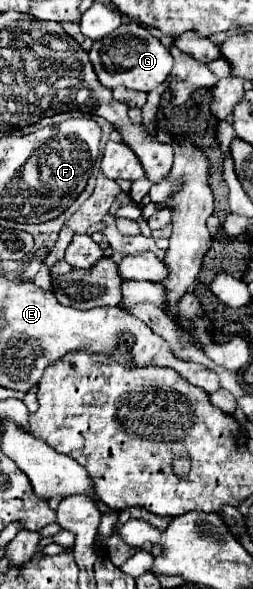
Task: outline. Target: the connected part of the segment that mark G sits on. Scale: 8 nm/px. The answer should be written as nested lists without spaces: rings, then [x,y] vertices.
[[[135,22],[121,24],[117,30],[107,34],[107,38],[93,42],[93,48],[89,50],[89,58],[93,62],[99,82],[103,86],[107,86],[107,88],[125,86],[125,88],[141,90],[141,92],[149,92],[149,90],[161,86],[173,66],[171,52],[157,38],[153,38],[143,26],[139,26]]]

